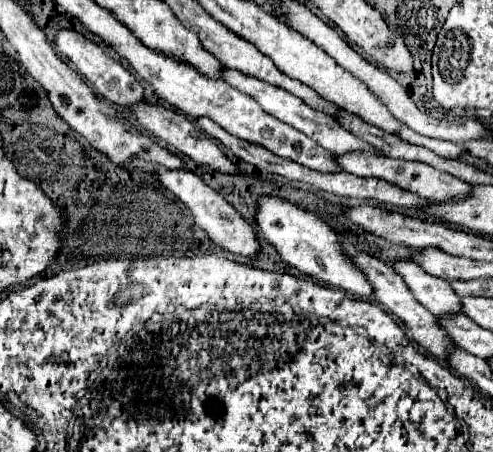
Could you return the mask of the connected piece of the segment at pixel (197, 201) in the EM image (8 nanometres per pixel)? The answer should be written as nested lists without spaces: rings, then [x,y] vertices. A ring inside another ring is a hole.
[[[158,167],[156,179],[168,191],[172,191],[192,211],[194,221],[208,233],[208,237],[216,245],[220,245],[222,249],[226,249],[230,253],[238,253],[238,255],[244,255],[244,257],[256,257],[256,255],[260,255],[262,245],[260,245],[260,239],[254,233],[252,225],[246,223],[242,219],[242,215],[220,193],[216,193],[212,187],[208,187],[196,173],[192,173],[192,171],[168,171],[164,167]]]

